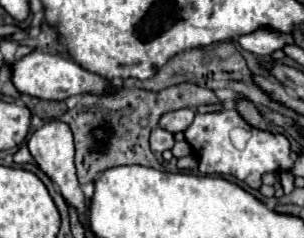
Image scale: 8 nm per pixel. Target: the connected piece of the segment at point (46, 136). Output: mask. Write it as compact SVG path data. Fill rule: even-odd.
M51 120L47 122L45 126L41 126L39 130L33 132L33 136L29 138L29 150L31 150L31 156L35 158L35 162L39 164L39 168L59 186L63 198L75 206L79 212L85 212L85 196L79 188L79 182L77 182L77 176L75 176L75 164L73 164L73 154L75 154L75 148L73 148L73 134L71 134L71 128L65 124L65 122L59 122L59 120Z

